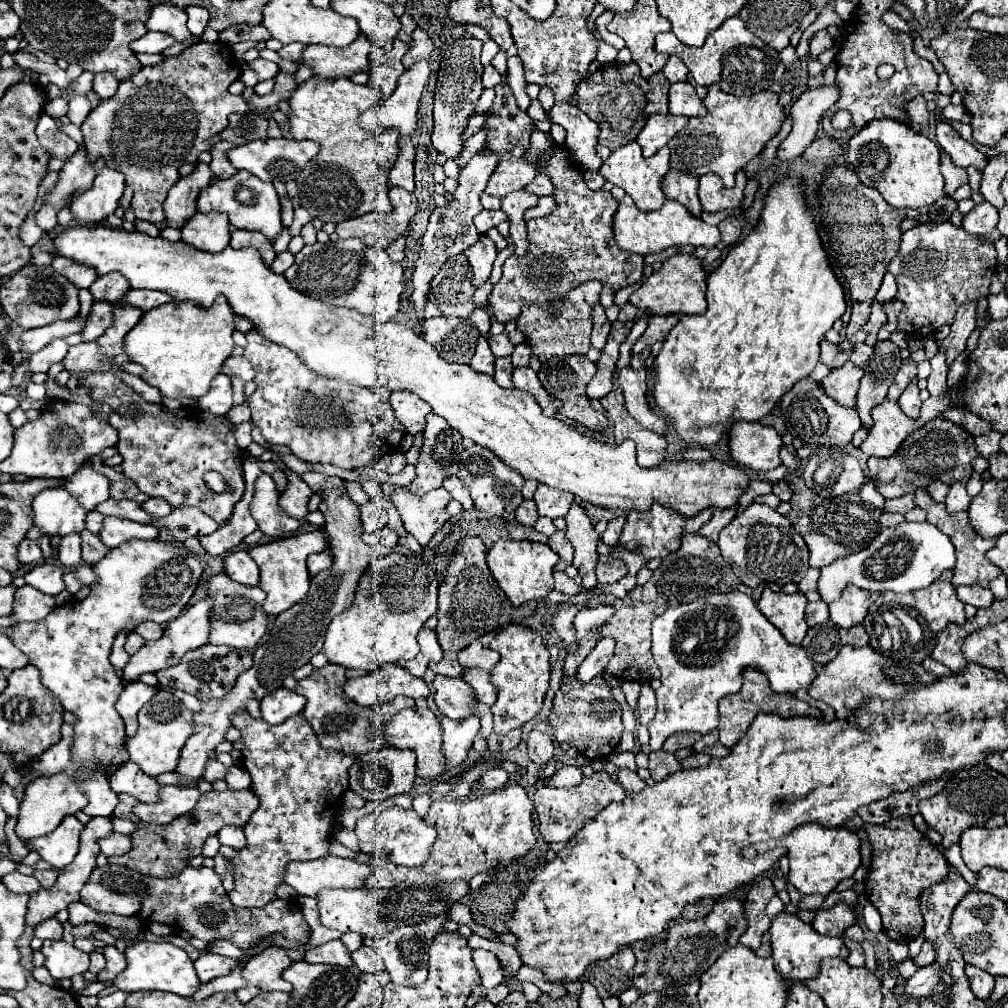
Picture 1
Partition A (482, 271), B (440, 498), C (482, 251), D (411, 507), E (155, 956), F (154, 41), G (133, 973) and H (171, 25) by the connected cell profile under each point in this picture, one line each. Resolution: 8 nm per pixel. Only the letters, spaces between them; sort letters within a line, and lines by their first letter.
A C
B D
E G
F
H

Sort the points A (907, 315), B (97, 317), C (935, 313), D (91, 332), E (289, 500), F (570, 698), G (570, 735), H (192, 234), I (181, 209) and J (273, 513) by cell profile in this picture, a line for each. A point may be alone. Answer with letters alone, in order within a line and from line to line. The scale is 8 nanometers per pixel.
A C
B D
E
F G
H
I
J

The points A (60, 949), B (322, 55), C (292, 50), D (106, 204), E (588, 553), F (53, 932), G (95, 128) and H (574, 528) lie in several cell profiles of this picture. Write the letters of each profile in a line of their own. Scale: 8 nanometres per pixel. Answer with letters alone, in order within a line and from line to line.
A
B
C
D
E H
F
G

